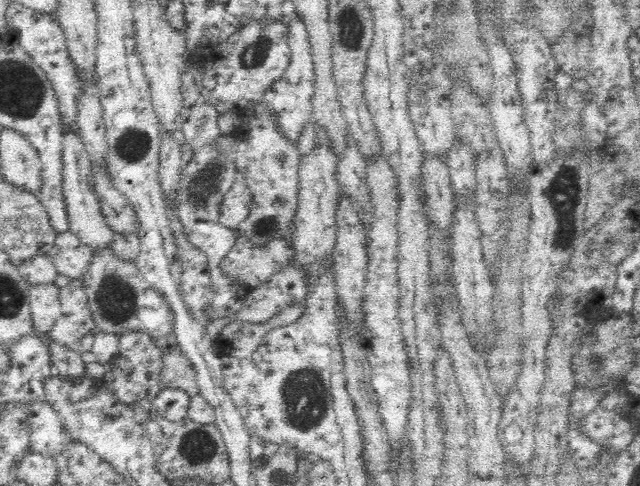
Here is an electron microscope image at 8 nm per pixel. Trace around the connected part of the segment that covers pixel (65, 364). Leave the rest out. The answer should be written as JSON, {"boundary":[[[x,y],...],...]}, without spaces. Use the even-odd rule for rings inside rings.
{"boundary":[[[45,333],[43,336],[47,340],[51,352],[51,361],[54,373],[65,379],[81,379],[85,377],[86,363],[81,360],[81,353],[67,349],[64,345],[59,345],[52,340],[48,340],[50,335]]]}

